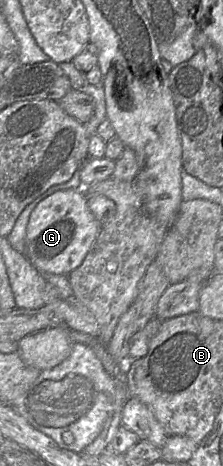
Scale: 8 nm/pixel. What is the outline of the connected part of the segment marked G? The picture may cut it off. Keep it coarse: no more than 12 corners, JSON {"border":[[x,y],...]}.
{"border":[[82,190],[32,211],[25,257],[67,275],[102,227]]}

